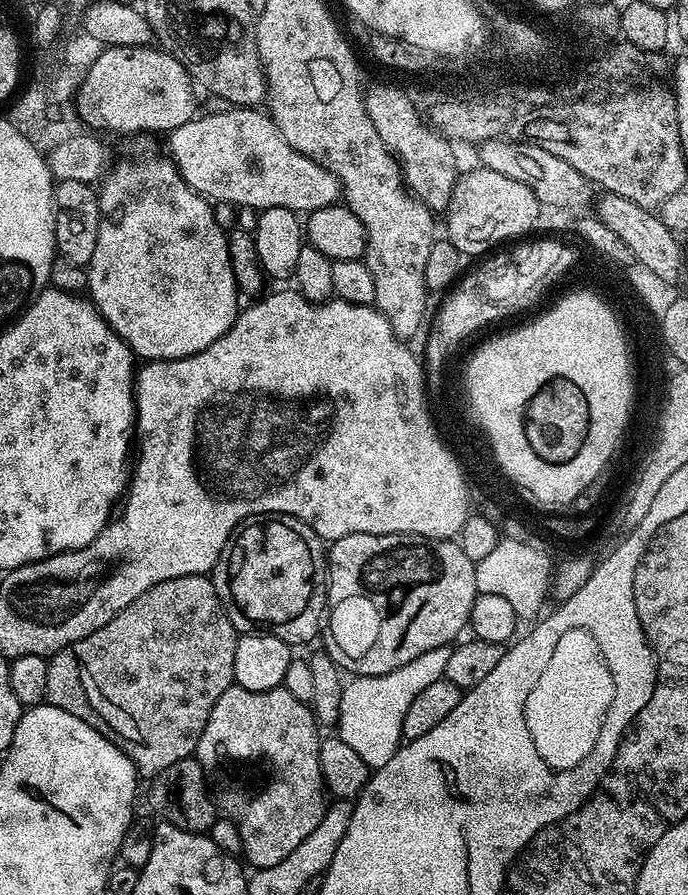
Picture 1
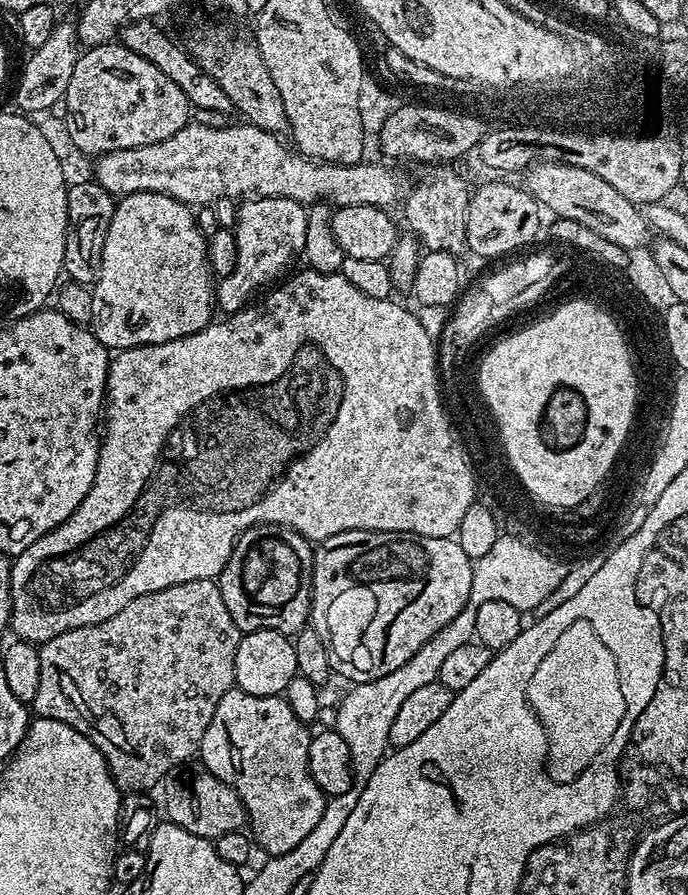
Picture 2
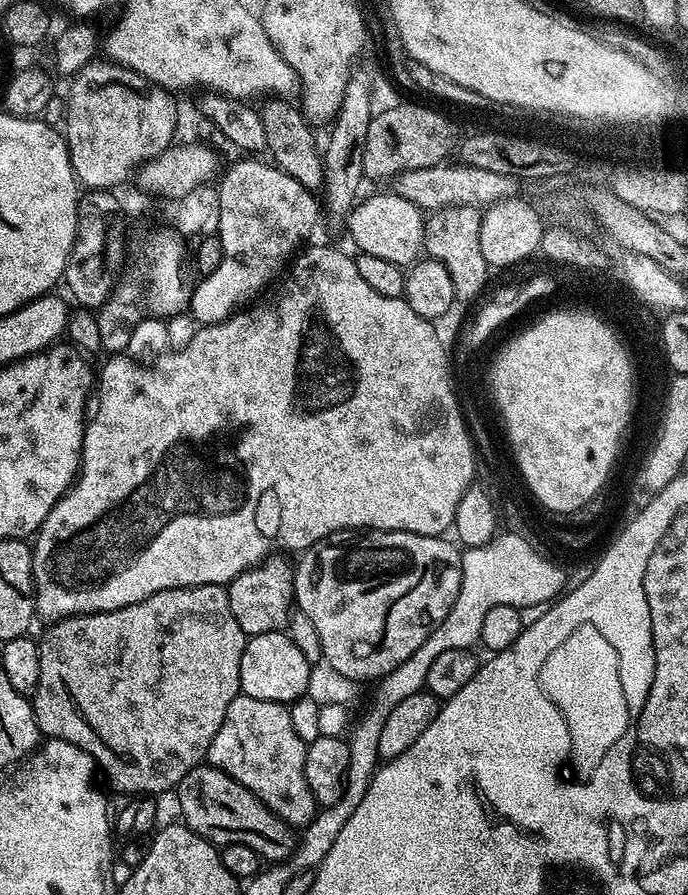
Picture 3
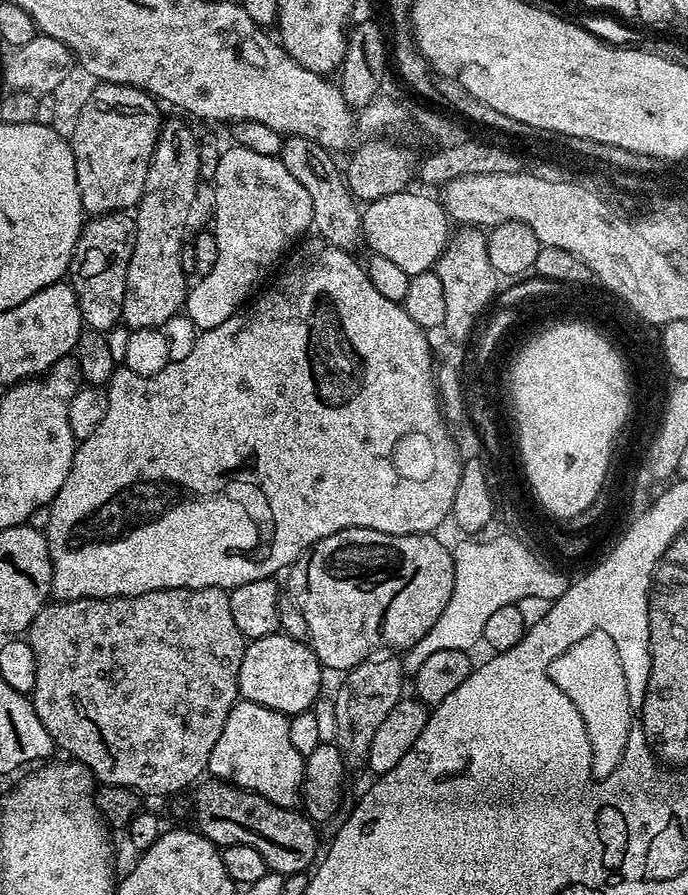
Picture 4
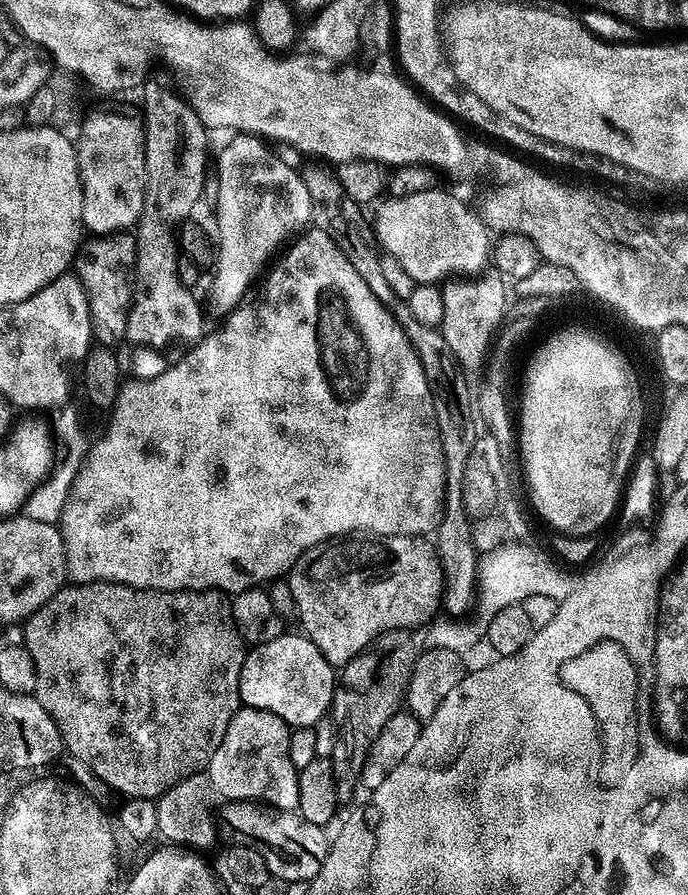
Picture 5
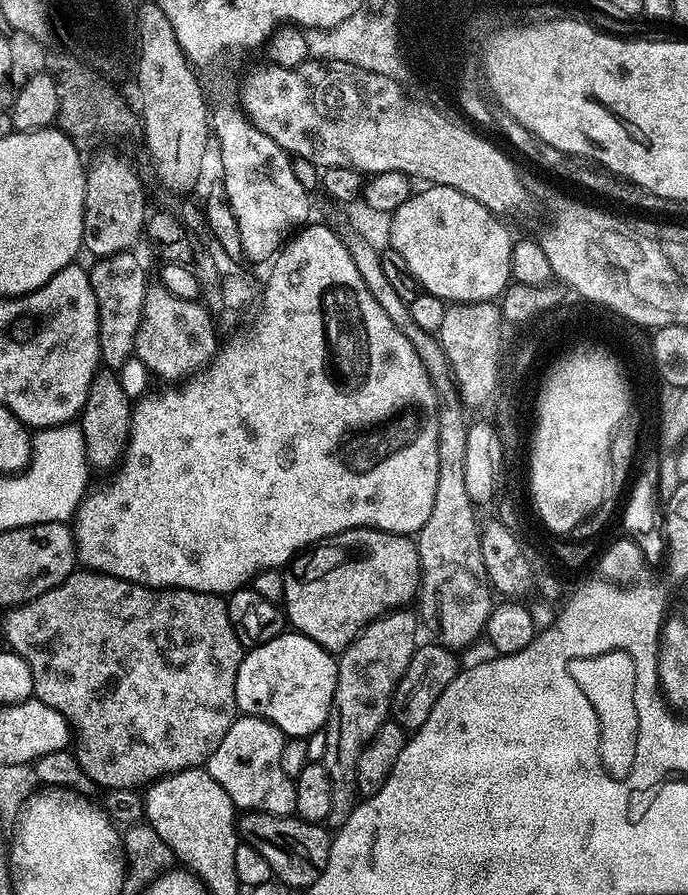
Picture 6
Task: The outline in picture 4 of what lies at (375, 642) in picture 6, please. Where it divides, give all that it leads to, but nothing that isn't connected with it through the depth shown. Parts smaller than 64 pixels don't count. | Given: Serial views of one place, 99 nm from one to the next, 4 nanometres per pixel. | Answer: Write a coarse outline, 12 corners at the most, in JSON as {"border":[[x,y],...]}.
{"border":[[384,654],[343,677],[336,737],[345,765],[361,767],[406,673]]}

